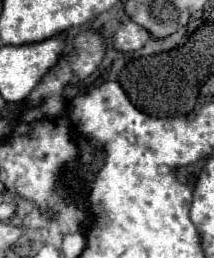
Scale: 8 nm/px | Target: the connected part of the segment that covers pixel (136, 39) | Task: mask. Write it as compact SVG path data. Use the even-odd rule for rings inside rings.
M134 21L124 23L114 35L114 45L118 51L138 51L148 41L150 41L150 33Z

